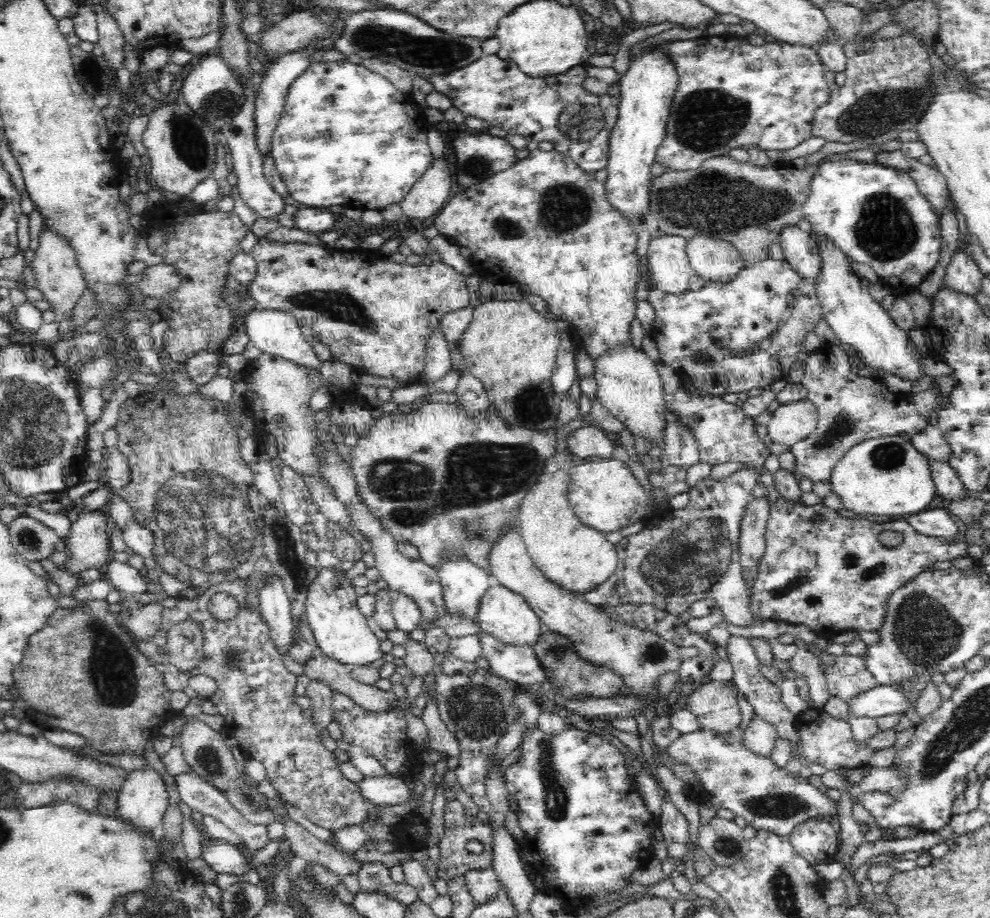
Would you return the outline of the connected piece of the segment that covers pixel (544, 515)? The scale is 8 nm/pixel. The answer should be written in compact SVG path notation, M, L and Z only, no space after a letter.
M568 449L550 456L536 484L522 500L517 523L528 555L543 576L559 587L582 596L610 579L619 559L614 544L608 542L604 533L586 527L567 500L570 473L580 460Z

